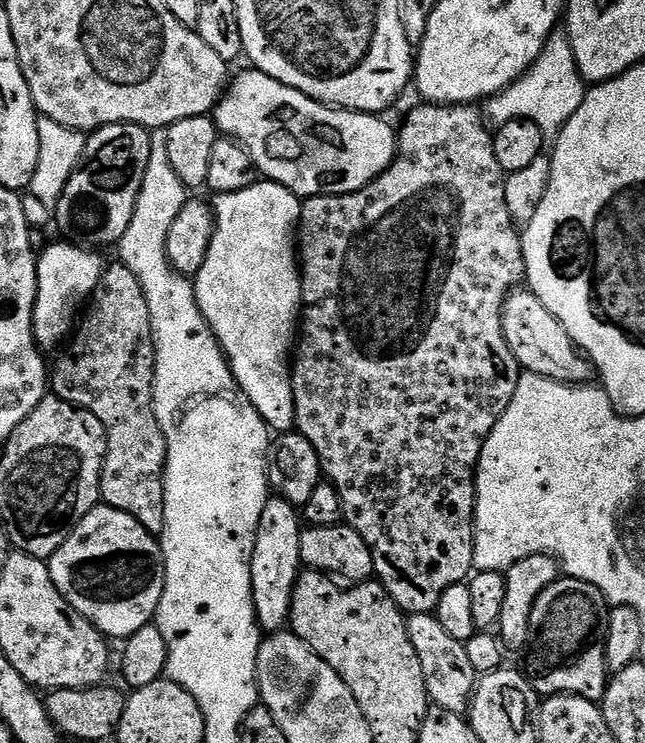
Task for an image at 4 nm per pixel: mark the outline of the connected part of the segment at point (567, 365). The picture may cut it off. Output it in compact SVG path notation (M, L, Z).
M516 290L509 295L508 301L504 304L502 330L506 346L514 350L514 358L525 373L545 376L563 384L581 386L587 385L591 376L593 379L594 369L591 360L587 355L578 354L562 322L558 322L558 318L554 318L554 314L550 314L550 310L542 306L540 299L531 290Z

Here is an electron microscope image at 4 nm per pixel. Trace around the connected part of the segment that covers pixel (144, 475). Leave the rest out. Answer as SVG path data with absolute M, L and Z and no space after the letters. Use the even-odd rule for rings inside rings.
M114 262L105 267L98 286L91 294L90 303L63 352L64 357L57 362L56 368L54 364L50 372L51 391L59 400L94 414L94 418L98 418L106 430L108 453L100 479L101 501L107 507L130 514L130 518L137 520L147 532L163 533L166 522L164 468L168 464L168 447L152 405L156 385L156 347L152 337L150 306L146 306L142 283L138 282L133 271L128 270L126 265Z

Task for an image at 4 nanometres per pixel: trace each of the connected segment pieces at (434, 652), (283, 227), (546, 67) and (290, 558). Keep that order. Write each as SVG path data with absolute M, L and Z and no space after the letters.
M417 612L409 615L407 621L410 642L414 642L414 654L418 654L418 662L422 662L429 701L435 707L464 716L472 703L478 679L474 666L470 666L470 658L466 658L464 641L452 637L433 613Z
M257 182L246 190L226 192L215 199L216 233L202 270L194 277L196 301L248 401L256 407L273 433L290 432L296 426L290 361L294 356L294 341L302 316L298 267L298 225L302 200L289 188L271 182Z
M557 30L546 42L540 57L526 70L526 74L519 76L510 87L487 101L486 116L496 126L511 120L529 120L540 127L545 138L555 138L566 122L570 122L574 110L582 106L585 91L586 81L580 76L574 50L567 35Z
M273 495L262 510L262 518L258 518L254 554L250 566L256 620L265 633L281 631L289 623L288 615L292 605L294 586L300 579L302 571L298 550L301 531L302 516L297 505Z

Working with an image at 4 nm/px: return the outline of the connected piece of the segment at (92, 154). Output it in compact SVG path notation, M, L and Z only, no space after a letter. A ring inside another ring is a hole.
M107 124L87 137L84 145L86 162L81 163L70 178L59 203L54 206L54 224L60 227L65 241L93 250L105 250L120 243L138 204L139 191L151 156L151 131L141 124Z

